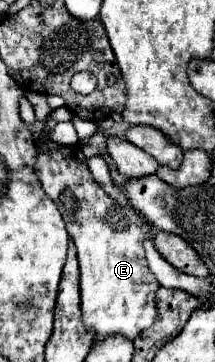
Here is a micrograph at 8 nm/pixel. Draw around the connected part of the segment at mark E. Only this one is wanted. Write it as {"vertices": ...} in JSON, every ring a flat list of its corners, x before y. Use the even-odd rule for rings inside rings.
{"vertices":[[76,150,40,152,34,170,44,192,58,206,78,250,84,326,94,334,94,340,104,340,108,336,134,340,158,318,154,296,160,284,146,264,144,250,150,224,134,210,122,208,112,200,110,194,94,182,84,158,86,156]]}

